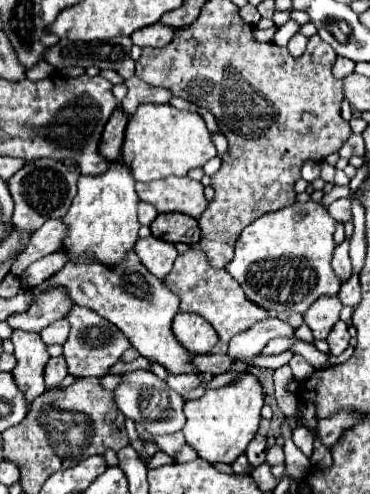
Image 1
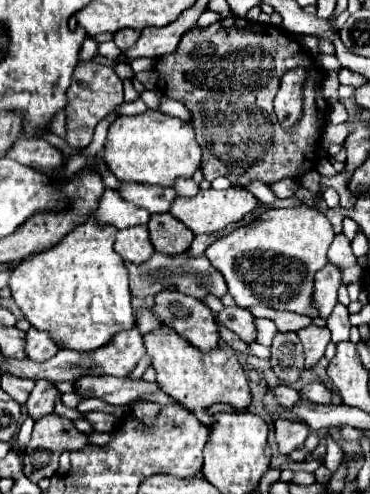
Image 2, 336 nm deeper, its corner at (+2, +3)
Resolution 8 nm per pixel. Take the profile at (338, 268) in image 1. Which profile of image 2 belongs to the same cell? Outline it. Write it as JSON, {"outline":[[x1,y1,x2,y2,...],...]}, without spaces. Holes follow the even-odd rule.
{"outline":[[336,305,332,315,326,319,328,321,328,329,332,333,332,343,342,343,342,341,348,341,350,339,350,313,344,305]]}

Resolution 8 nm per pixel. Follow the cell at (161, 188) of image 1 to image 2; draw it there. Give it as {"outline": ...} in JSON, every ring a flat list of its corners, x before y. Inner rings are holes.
{"outline":[[232,187,226,191,216,191,216,189,206,189,196,195,196,197,176,197,176,201,172,203,172,215,176,219,180,219,188,229,194,231,194,235,202,235,202,233,214,233,224,229,230,223,238,223,244,215,248,215,250,211,256,209,260,201,246,189,242,187]]}

